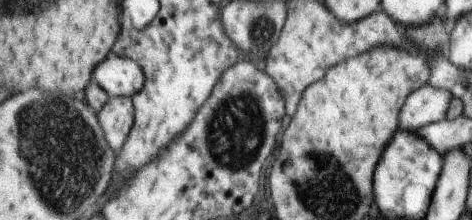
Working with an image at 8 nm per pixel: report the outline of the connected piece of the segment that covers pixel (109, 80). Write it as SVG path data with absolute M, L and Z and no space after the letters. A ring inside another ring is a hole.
M112 52L98 65L92 80L98 82L108 92L110 98L133 98L142 91L146 77L140 63Z

